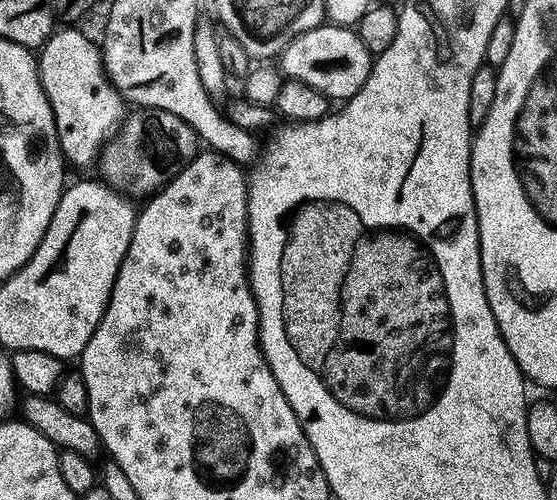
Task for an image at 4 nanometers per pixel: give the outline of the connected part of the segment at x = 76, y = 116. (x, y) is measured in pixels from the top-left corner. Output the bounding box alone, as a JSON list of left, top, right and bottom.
[37,26,128,168]

